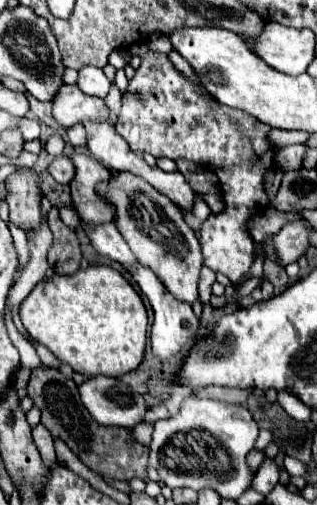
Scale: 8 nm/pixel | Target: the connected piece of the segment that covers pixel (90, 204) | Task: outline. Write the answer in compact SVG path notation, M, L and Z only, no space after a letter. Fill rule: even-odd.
M73 153L71 155L75 163L75 177L71 183L71 197L73 207L81 215L81 221L85 227L95 227L103 223L115 221L115 207L97 193L97 183L111 179L109 169L105 169L97 159Z

